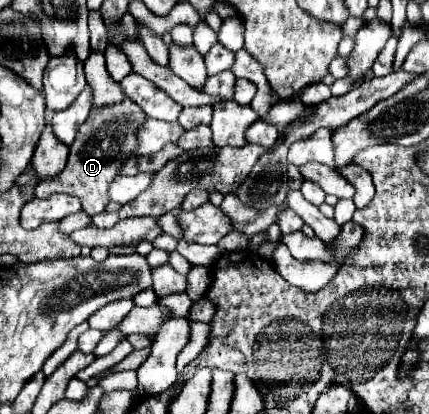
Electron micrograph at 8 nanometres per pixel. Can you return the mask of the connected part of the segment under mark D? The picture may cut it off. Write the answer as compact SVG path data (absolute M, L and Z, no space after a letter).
M120 103L114 107L114 111L102 111L102 115L90 115L86 123L80 127L68 155L68 163L58 175L58 179L50 179L50 183L38 183L36 185L36 197L48 199L54 193L68 193L80 199L82 209L88 215L96 215L106 211L108 199L108 185L116 179L118 169L122 163L130 157L130 147L134 147L134 131L138 131L138 123L146 119L142 115L142 109L136 103Z

